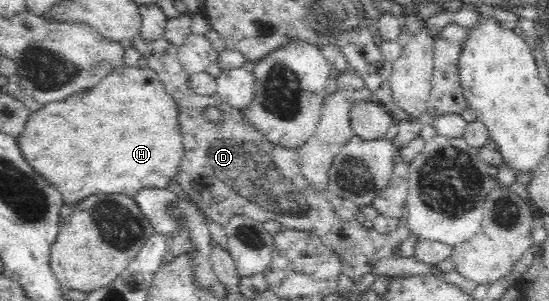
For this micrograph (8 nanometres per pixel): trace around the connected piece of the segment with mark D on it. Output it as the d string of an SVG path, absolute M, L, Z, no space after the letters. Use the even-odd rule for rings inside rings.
M140 33L129 41L147 59L149 68L159 74L163 85L181 107L179 120L185 154L177 181L213 221L225 226L232 216L245 215L262 223L273 220L285 228L314 230L325 244L340 254L344 264L342 273L355 284L372 272L379 260L399 254L401 242L410 232L406 200L396 226L389 232L379 232L374 227L367 229L355 219L341 218L328 194L303 175L299 147L275 144L248 116L229 107L218 93L212 96L195 93L191 89L191 74L178 62L178 48L173 44L163 38L147 40ZM211 108L219 112L219 120L207 116Z

